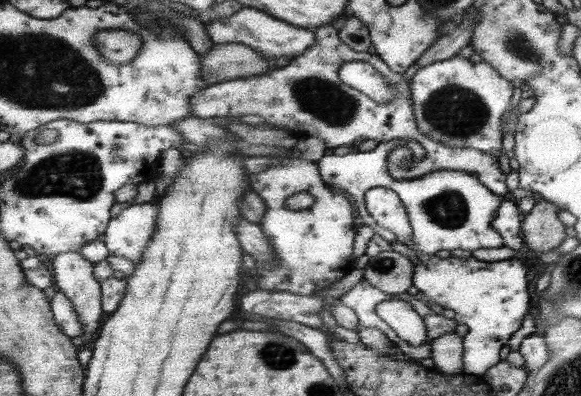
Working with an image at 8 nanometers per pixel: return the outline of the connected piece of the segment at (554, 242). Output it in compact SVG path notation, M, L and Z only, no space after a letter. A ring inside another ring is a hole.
M540 200L534 207L534 210L523 218L523 236L525 239L524 253L527 258L523 258L525 262L529 262L528 258L538 257L541 253L552 251L564 241L564 223L558 219L560 207L550 203L550 201Z

